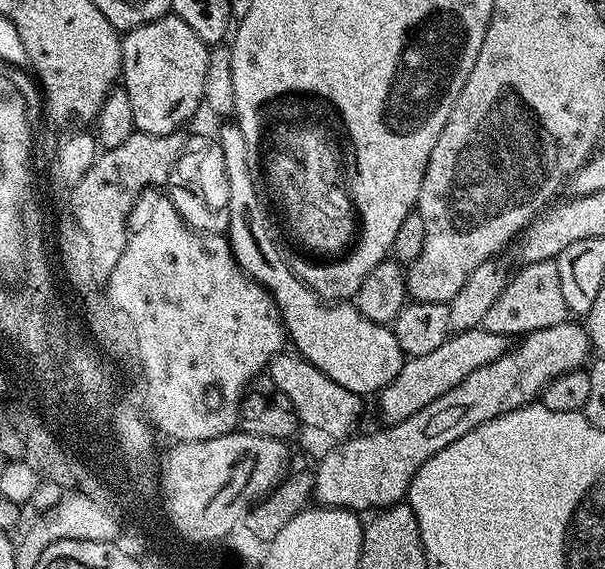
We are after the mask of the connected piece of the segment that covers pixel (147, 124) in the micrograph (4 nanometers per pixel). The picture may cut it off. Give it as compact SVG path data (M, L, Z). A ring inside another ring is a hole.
M166 16L137 26L121 39L121 78L125 95L131 100L135 111L137 130L143 134L176 134L184 122L189 122L201 110L204 103L210 47L183 20L176 16Z

